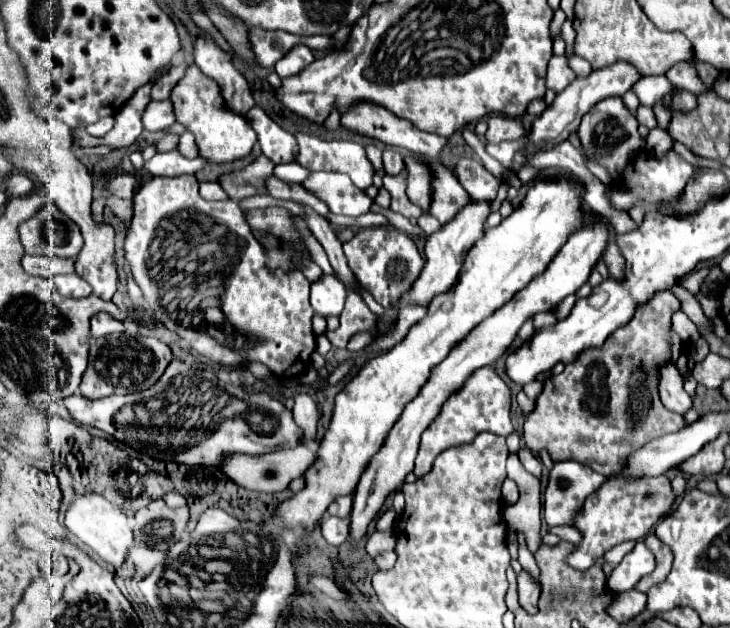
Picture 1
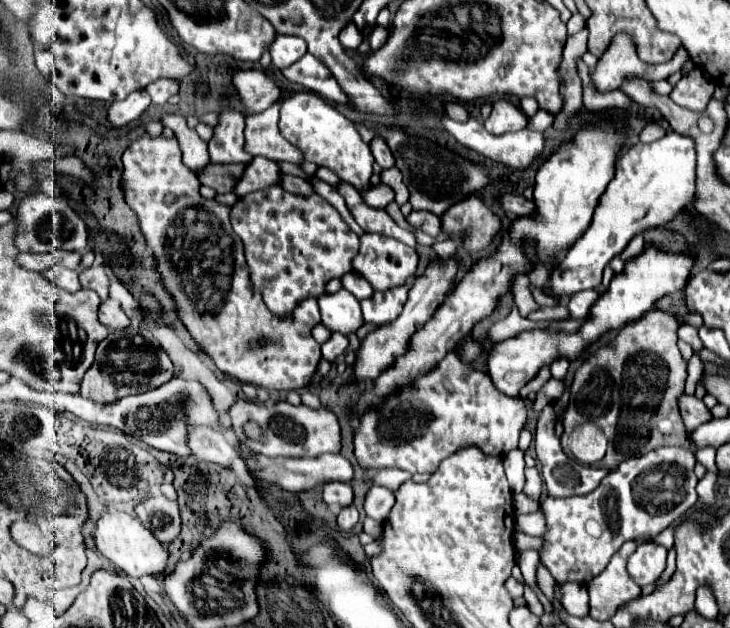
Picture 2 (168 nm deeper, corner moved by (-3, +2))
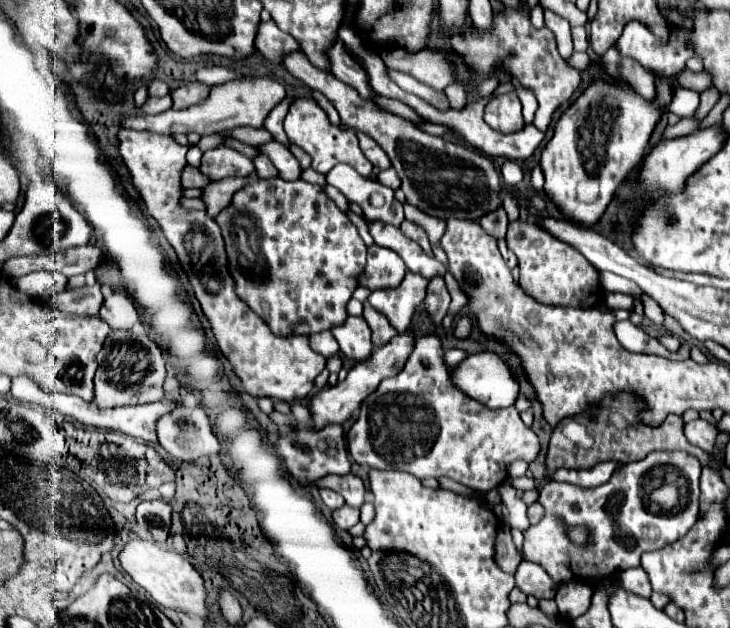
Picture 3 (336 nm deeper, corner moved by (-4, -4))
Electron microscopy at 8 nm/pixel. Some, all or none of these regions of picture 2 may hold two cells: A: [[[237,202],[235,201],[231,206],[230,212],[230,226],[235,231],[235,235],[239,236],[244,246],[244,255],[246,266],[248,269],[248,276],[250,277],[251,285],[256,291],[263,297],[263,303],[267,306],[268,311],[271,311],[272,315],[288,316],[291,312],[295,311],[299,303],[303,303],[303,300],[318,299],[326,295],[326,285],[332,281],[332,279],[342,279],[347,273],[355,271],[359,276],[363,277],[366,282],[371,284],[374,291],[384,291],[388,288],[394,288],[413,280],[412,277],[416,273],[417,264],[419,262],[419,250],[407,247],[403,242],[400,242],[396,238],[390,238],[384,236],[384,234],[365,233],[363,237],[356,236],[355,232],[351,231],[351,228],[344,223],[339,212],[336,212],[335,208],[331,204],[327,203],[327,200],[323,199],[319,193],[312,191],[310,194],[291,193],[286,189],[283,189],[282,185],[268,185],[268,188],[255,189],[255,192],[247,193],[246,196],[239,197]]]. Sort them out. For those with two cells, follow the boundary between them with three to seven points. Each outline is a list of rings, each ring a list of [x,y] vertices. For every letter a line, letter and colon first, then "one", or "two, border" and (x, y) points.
A: two, border (360, 237), (358, 252), (351, 262), (352, 270)

